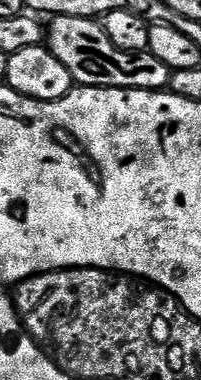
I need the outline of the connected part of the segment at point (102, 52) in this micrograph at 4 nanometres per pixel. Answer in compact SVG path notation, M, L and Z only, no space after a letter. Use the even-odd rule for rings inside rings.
M55 16L48 24L48 47L50 53L72 74L75 85L84 88L135 88L149 92L169 89L171 70L149 50L129 52L112 46L112 38L97 19L89 16Z

